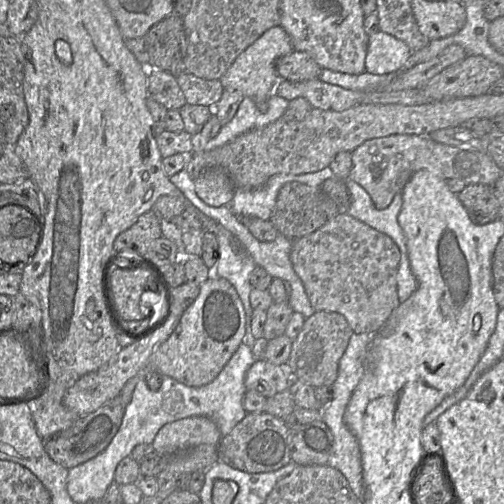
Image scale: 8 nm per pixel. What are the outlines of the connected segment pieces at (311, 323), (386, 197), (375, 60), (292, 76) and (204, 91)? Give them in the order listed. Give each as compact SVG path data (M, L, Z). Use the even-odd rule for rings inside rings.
M316 311L305 319L298 336L292 341L292 348L286 369L293 380L299 380L314 388L332 386L337 378L340 358L354 332L346 318L337 312Z
M394 134L365 141L351 152L352 168L346 180L355 181L370 195L377 209L389 206L394 196L401 192L410 177L421 169L427 169L442 179L461 179L468 184L485 184L492 186L502 175L503 170L485 152L461 149L433 141L429 135Z
M382 31L370 34L365 58L365 71L388 74L403 70L412 50L401 40Z
M292 50L276 62L276 72L280 80L301 82L318 79L321 70L315 59L305 51Z
M189 72L176 76L176 79L186 98L186 103L211 107L214 114L214 106L224 91L220 79L203 79Z

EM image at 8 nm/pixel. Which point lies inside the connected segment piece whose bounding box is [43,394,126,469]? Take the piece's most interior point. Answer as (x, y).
(89, 435)

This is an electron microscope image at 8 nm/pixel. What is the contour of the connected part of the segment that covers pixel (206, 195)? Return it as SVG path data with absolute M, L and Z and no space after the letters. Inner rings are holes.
M220 167L204 169L194 174L197 196L208 206L228 206L236 192L236 186L228 173Z

